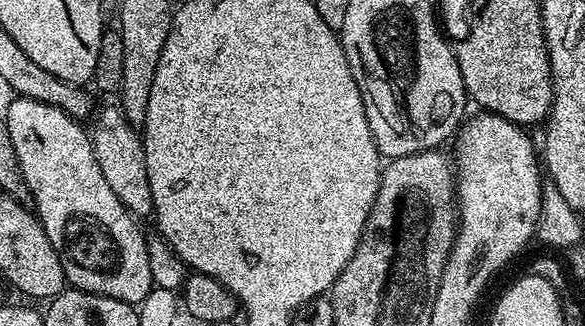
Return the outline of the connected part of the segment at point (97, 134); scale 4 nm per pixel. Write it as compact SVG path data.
M120 107L105 108L96 113L97 121L91 127L91 139L95 158L99 162L99 170L103 170L103 178L107 178L107 186L115 193L115 198L123 202L127 211L134 217L147 218L153 216L153 199L151 198L151 182L147 178L147 162L145 161L145 142L142 133L132 124L125 122L125 115Z

